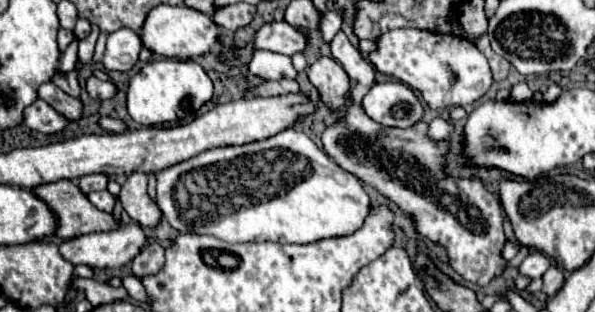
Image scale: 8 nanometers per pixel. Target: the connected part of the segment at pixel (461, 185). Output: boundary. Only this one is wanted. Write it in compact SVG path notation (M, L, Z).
M337 31L333 37L331 53L347 71L353 87L343 119L325 127L321 135L323 151L341 169L353 173L379 195L393 201L413 221L417 233L437 245L443 245L451 267L465 281L487 285L491 279L501 275L505 271L501 251L507 237L503 233L503 211L493 193L485 189L481 179L445 175L445 155L449 143L445 139L431 139L429 125L425 121L419 121L407 129L393 129L367 117L361 107L361 99L375 85L377 71L365 55L351 45L343 31Z

